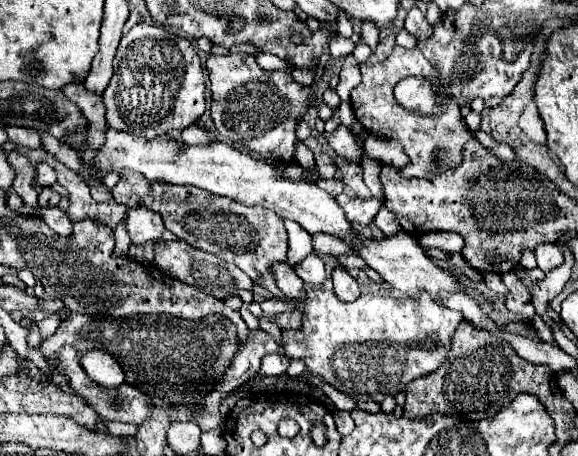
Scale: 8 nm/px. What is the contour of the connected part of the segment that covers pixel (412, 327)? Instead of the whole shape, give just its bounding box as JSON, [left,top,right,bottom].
[283,290,463,402]

